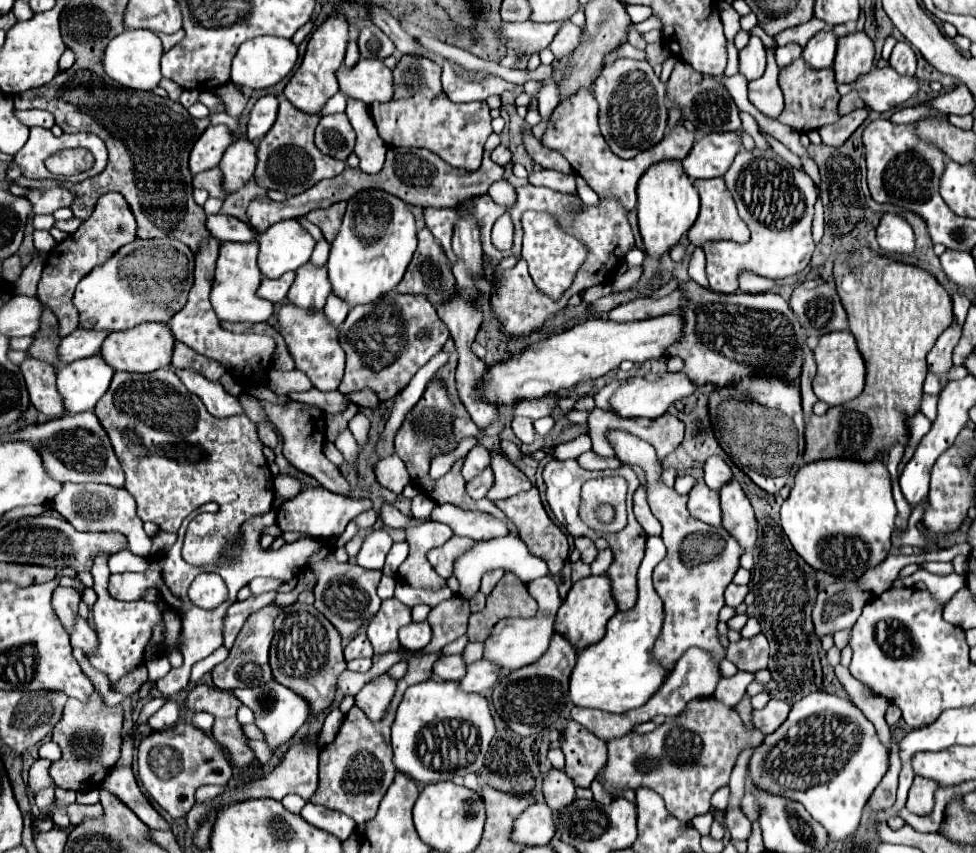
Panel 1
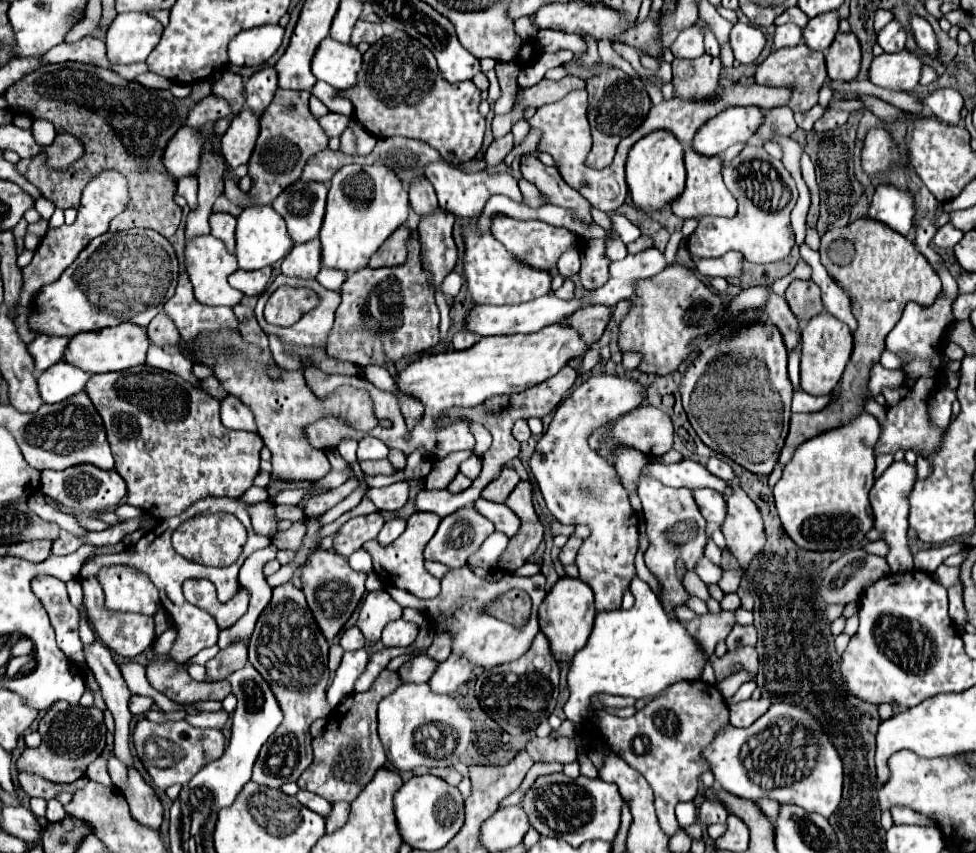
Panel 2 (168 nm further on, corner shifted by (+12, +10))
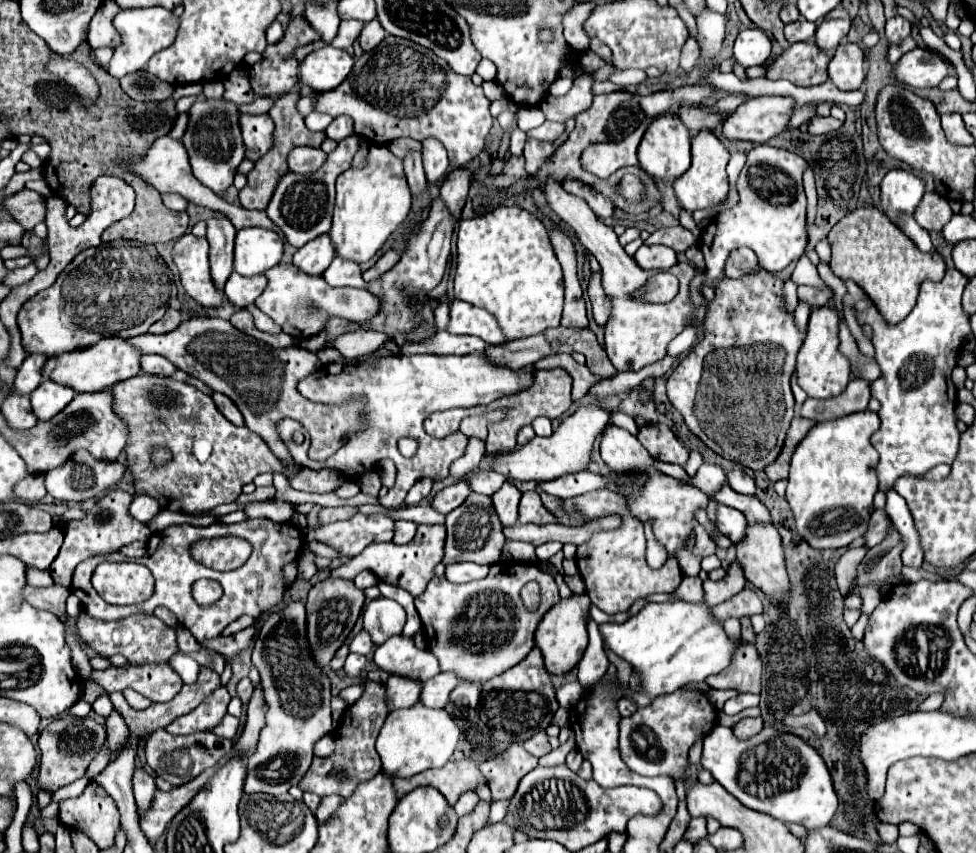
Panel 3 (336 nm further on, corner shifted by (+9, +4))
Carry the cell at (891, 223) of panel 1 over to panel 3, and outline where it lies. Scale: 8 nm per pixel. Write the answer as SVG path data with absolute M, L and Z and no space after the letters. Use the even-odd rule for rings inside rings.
M892 169L886 173L880 189L880 207L896 223L898 213L914 213L924 195L924 179L914 175L912 171Z

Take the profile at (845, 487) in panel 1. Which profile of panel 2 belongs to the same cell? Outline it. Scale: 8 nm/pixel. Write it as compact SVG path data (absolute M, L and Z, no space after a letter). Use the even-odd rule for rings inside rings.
M861 413L855 421L849 425L843 425L835 431L817 435L813 441L807 441L799 445L795 451L793 459L785 465L783 477L777 481L773 487L775 493L775 507L777 515L781 519L781 525L785 533L799 545L801 549L807 551L825 551L825 549L849 549L857 547L865 535L873 529L873 513L869 505L869 491L875 483L873 471L875 471L875 443L881 435L881 427L875 417L869 413Z

